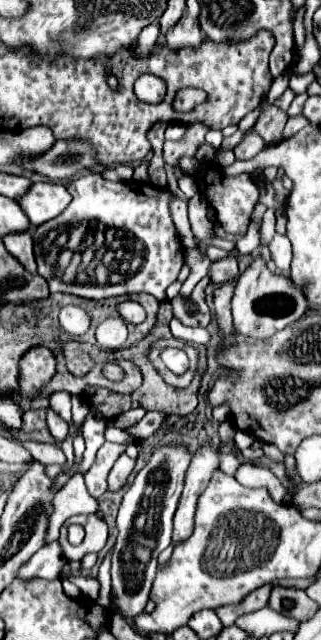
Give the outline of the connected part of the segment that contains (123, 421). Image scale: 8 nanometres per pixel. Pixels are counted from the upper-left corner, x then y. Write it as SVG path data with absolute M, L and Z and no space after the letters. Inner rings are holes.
M135 408L135 410L123 412L121 416L117 416L117 418L109 420L109 422L107 422L107 426L115 426L115 428L125 430L125 428L129 428L131 424L135 424L137 420L141 420L141 418L143 418L143 414L145 414L145 410L143 410L143 408Z

